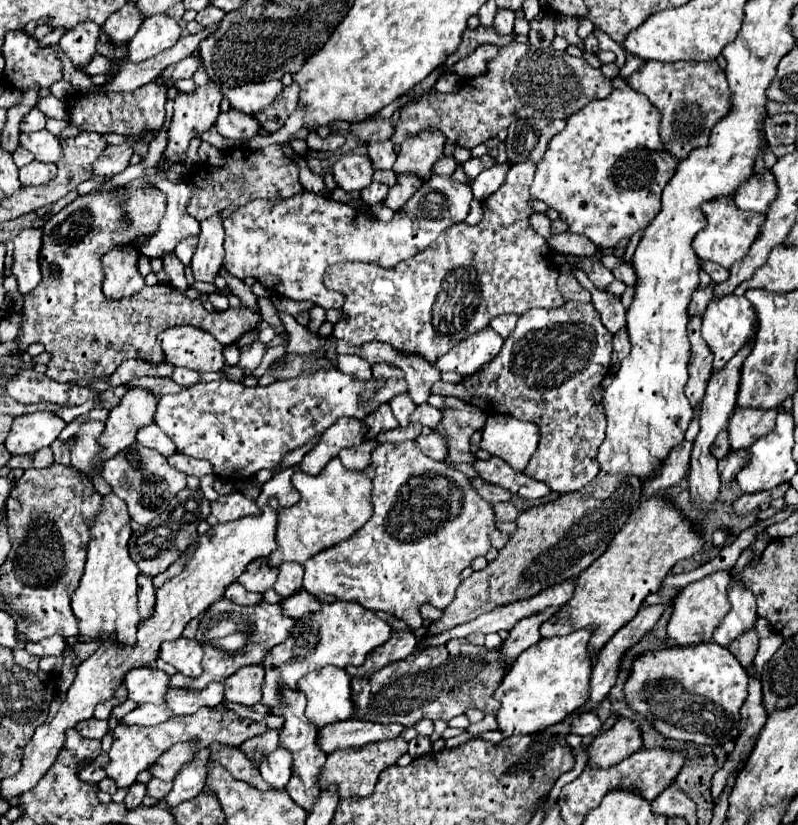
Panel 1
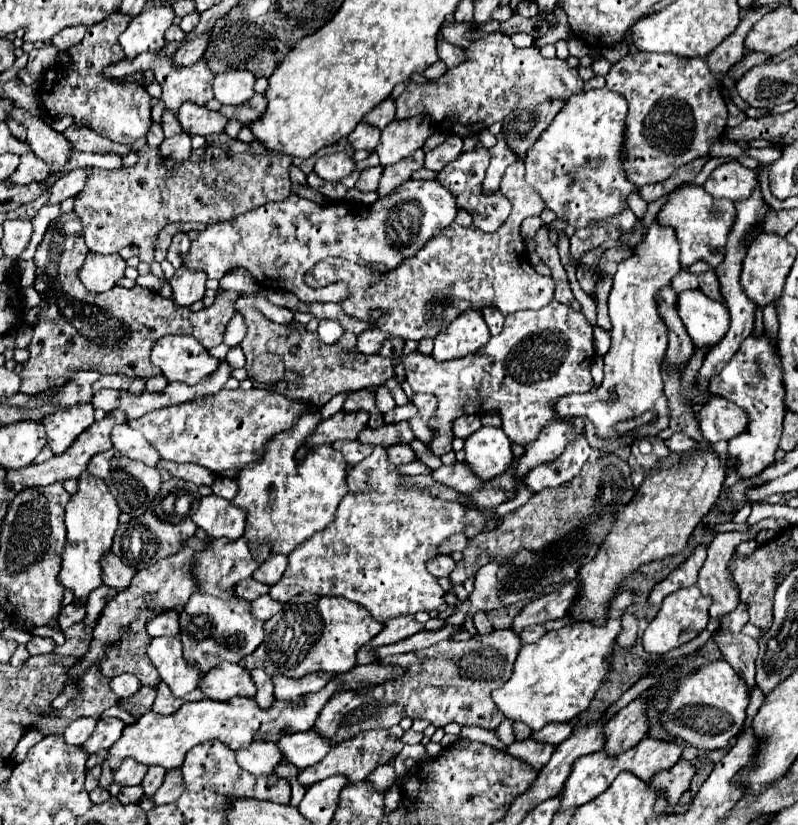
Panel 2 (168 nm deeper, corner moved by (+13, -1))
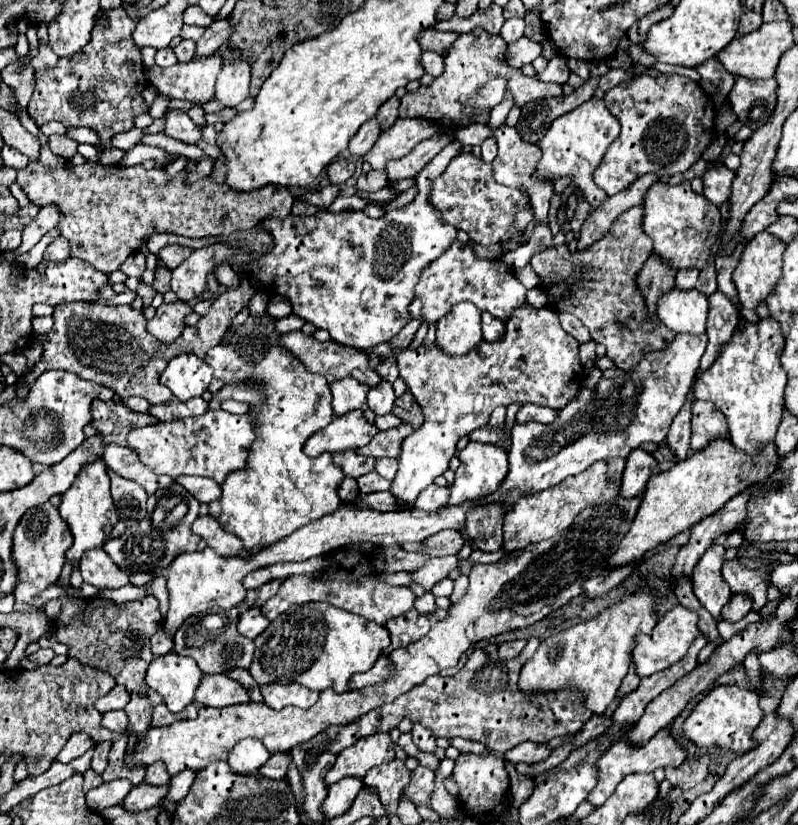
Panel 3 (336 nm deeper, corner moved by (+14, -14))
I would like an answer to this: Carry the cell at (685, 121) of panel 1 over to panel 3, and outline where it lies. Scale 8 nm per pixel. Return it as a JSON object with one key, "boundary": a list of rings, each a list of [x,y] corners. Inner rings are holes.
{"boundary":[[[675,73],[651,77],[635,75],[609,89],[603,97],[607,109],[621,121],[621,133],[605,153],[605,159],[595,171],[595,183],[615,195],[633,185],[641,175],[655,173],[671,177],[685,173],[715,139],[715,103],[699,83]]]}

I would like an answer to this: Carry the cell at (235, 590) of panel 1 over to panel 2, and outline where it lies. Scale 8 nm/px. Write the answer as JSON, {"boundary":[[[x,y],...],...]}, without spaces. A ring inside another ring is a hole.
{"boundary":[[[246,578],[240,582],[240,588],[238,588],[238,596],[252,602],[254,598],[262,596],[262,594],[268,594],[270,592],[270,586],[268,584],[262,584],[262,582],[256,582],[254,578]]]}

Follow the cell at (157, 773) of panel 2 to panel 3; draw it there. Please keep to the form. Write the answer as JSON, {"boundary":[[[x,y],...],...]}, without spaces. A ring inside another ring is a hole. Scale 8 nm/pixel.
{"boundary":[[[153,763],[145,773],[145,781],[149,785],[167,785],[169,779],[171,779],[171,775],[165,771],[163,763]]]}

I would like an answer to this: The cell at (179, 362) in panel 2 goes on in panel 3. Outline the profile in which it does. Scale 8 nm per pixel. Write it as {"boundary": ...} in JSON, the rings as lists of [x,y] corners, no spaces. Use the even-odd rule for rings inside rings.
{"boundary":[[[177,355],[161,373],[161,383],[169,387],[179,401],[189,401],[209,391],[211,379],[211,367],[197,355]]]}

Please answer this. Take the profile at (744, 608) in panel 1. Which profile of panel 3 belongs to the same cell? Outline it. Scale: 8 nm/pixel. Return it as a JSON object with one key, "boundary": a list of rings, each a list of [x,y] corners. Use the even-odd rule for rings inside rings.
{"boundary":[[[711,545],[709,551],[701,557],[697,567],[693,569],[693,591],[699,599],[699,603],[715,617],[721,617],[721,609],[725,603],[731,599],[729,585],[725,583],[721,575],[721,565],[723,565],[723,555],[725,547],[723,545]]]}

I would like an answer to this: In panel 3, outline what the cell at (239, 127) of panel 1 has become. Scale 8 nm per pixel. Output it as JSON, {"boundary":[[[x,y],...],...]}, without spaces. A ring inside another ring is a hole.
{"boundary":[[[169,111],[167,113],[165,133],[177,141],[191,143],[191,145],[195,145],[201,139],[201,127],[195,125],[185,111]]]}

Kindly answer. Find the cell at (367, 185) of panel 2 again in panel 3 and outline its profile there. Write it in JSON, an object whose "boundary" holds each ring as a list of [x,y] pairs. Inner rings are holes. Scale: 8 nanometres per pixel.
{"boundary":[[[369,171],[357,179],[357,189],[367,191],[367,193],[375,193],[375,191],[383,189],[385,185],[387,185],[385,171]]]}

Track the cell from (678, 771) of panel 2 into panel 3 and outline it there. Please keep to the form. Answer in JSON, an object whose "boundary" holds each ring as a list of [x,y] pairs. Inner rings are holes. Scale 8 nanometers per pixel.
{"boundary":[[[701,757],[701,759],[695,759],[695,761],[687,759],[681,767],[675,767],[675,769],[667,767],[665,779],[673,785],[679,785],[685,791],[685,789],[695,787],[697,783],[701,783],[707,777],[707,765],[709,765],[707,757]]]}

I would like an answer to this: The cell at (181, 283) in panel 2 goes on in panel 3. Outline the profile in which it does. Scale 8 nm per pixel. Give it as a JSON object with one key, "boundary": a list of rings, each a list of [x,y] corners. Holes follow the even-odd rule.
{"boundary":[[[185,301],[163,303],[159,305],[155,317],[149,321],[149,333],[163,343],[171,343],[185,329],[185,317],[191,313],[193,307],[187,305]]]}

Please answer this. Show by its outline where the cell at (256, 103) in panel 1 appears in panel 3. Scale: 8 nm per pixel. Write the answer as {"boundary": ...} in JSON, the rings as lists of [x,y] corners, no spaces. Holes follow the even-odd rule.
{"boundary":[[[225,63],[215,85],[215,99],[223,107],[235,107],[249,97],[251,69],[247,63]]]}

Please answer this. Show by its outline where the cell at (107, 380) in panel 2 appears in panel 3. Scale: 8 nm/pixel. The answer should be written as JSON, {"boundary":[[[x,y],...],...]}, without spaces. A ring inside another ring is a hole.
{"boundary":[[[95,399],[91,405],[91,411],[93,411],[93,425],[103,435],[105,445],[109,445],[109,443],[127,445],[127,441],[125,441],[127,433],[123,433],[123,427],[135,429],[135,427],[145,427],[145,425],[157,423],[157,419],[153,419],[149,413],[131,411],[121,401],[105,403],[105,401]]]}

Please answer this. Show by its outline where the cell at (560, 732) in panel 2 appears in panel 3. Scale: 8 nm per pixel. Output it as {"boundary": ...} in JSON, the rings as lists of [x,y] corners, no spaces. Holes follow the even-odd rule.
{"boundary":[[[523,741],[517,747],[513,747],[511,751],[505,753],[505,759],[509,763],[539,763],[541,759],[549,757],[549,751],[553,751],[549,745],[541,745],[541,743],[533,743],[533,741]]]}

